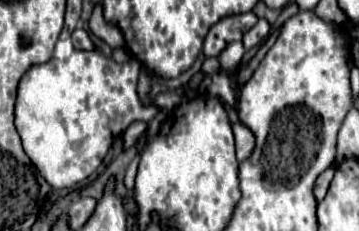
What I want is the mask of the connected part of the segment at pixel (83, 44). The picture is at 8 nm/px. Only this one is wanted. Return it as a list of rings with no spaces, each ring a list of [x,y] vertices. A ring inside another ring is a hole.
[[[76,29],[72,33],[72,43],[74,43],[74,49],[78,49],[78,51],[94,51],[94,43],[90,41],[90,37],[84,29]]]

